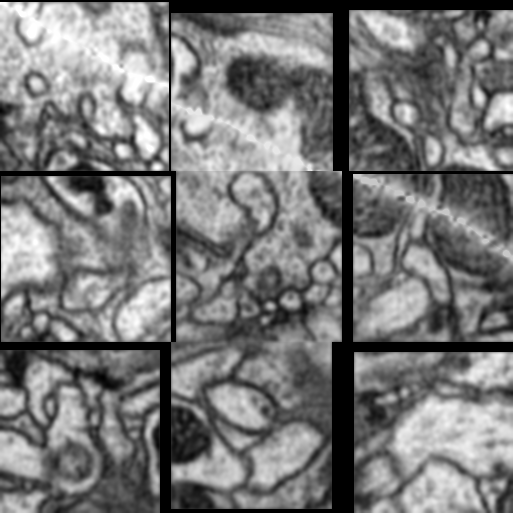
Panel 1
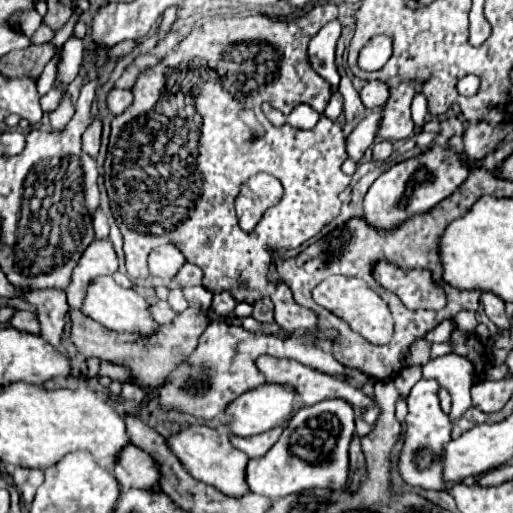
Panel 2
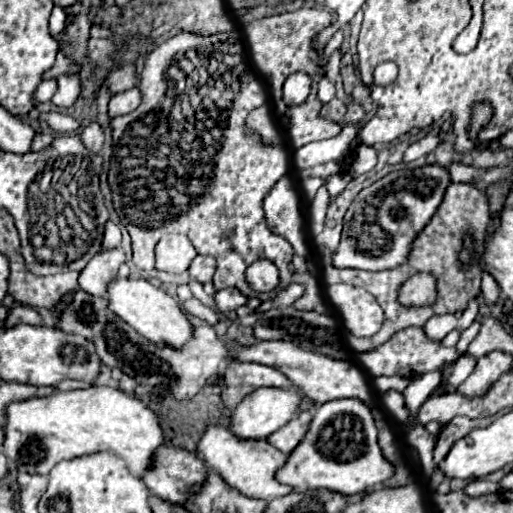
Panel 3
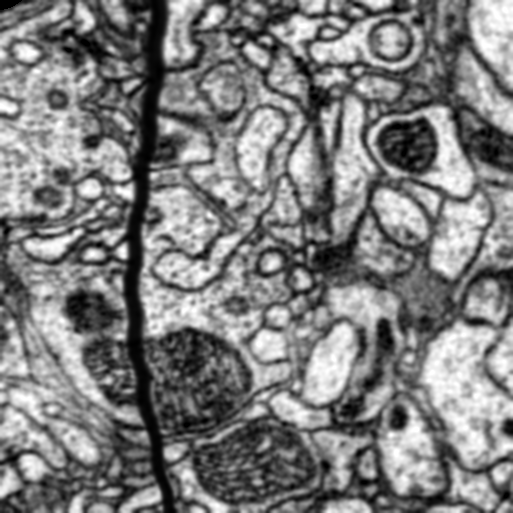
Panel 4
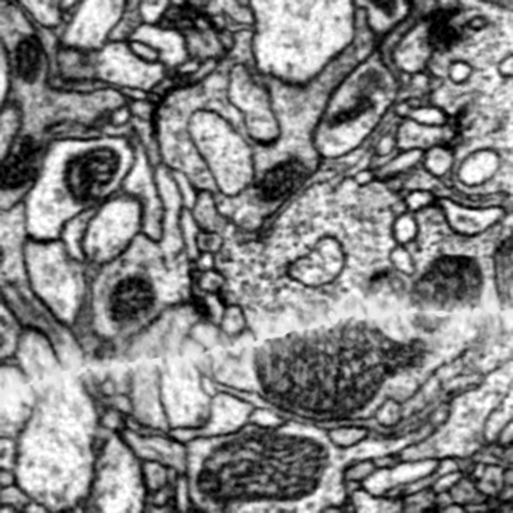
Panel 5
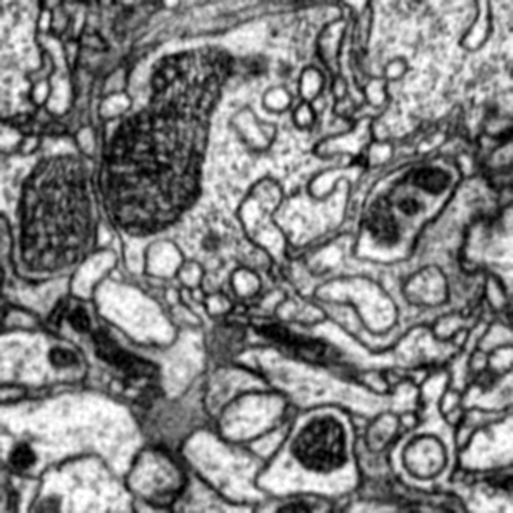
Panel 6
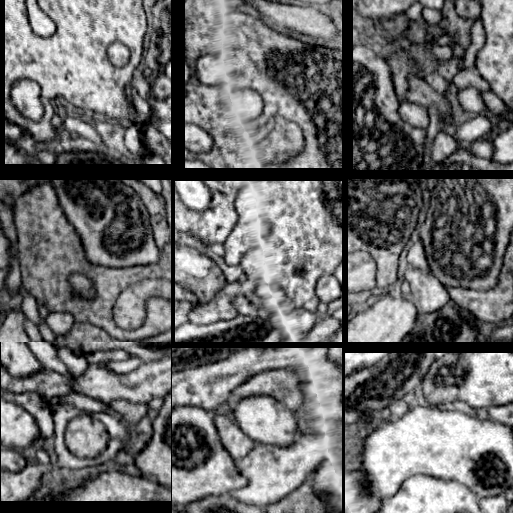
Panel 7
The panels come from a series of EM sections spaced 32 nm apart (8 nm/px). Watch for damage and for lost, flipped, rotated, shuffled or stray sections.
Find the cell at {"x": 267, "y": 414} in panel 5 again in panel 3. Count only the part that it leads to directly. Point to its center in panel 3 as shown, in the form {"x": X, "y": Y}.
{"x": 114, "y": 238}

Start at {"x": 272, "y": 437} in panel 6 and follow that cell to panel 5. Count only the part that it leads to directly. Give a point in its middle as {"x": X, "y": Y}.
{"x": 73, "y": 230}

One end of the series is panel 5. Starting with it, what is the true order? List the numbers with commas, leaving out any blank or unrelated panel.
5, 2, 1, 4, 6, 3, 7

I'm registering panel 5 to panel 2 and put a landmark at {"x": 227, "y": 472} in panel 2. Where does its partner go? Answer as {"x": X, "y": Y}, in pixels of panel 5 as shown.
{"x": 43, "y": 255}

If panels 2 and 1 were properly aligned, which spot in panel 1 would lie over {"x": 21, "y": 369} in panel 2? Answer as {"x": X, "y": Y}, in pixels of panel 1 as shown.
{"x": 498, "y": 376}

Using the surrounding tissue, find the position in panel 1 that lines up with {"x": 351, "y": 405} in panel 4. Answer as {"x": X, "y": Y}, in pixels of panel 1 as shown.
{"x": 434, "y": 320}

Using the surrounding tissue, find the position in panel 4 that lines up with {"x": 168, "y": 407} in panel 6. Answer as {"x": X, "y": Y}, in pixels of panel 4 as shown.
{"x": 416, "y": 300}

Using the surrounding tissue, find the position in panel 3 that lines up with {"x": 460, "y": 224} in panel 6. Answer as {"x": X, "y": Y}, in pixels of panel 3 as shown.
{"x": 451, "y": 228}

